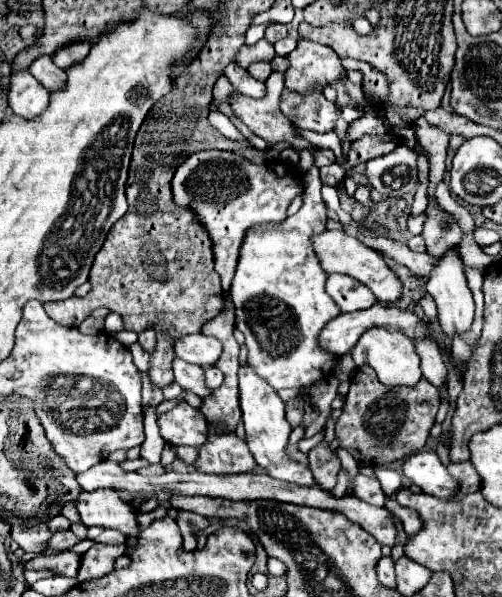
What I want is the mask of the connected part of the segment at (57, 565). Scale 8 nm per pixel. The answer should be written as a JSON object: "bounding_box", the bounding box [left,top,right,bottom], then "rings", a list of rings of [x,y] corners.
{"bounding_box":[24,552,80,578],"rings":[[[60,552],[60,554],[40,554],[40,560],[32,558],[24,564],[24,570],[48,570],[56,576],[74,578],[78,570],[80,554],[74,552]]]}

